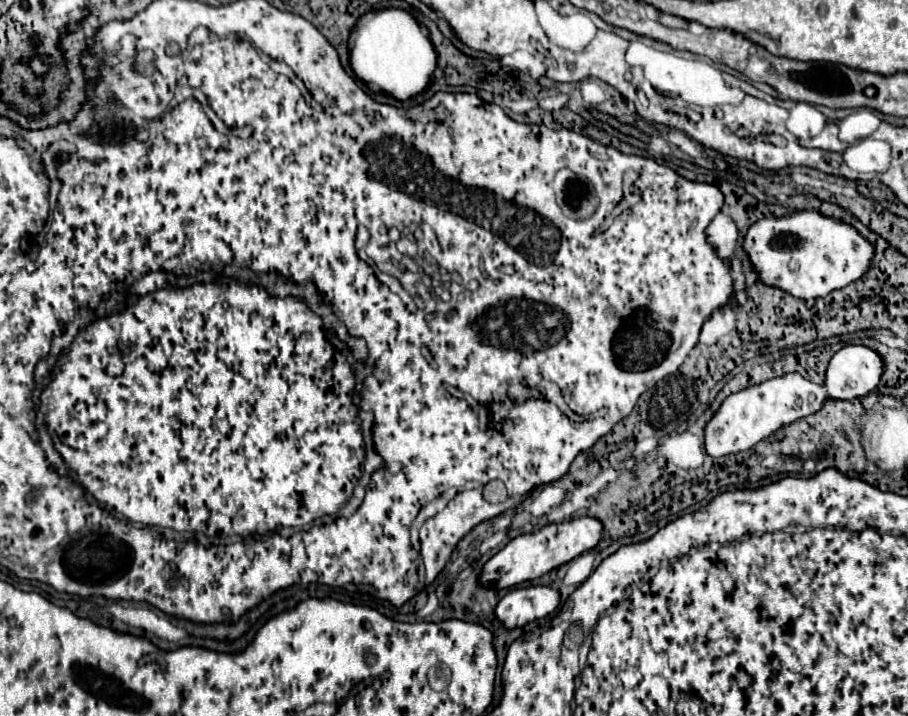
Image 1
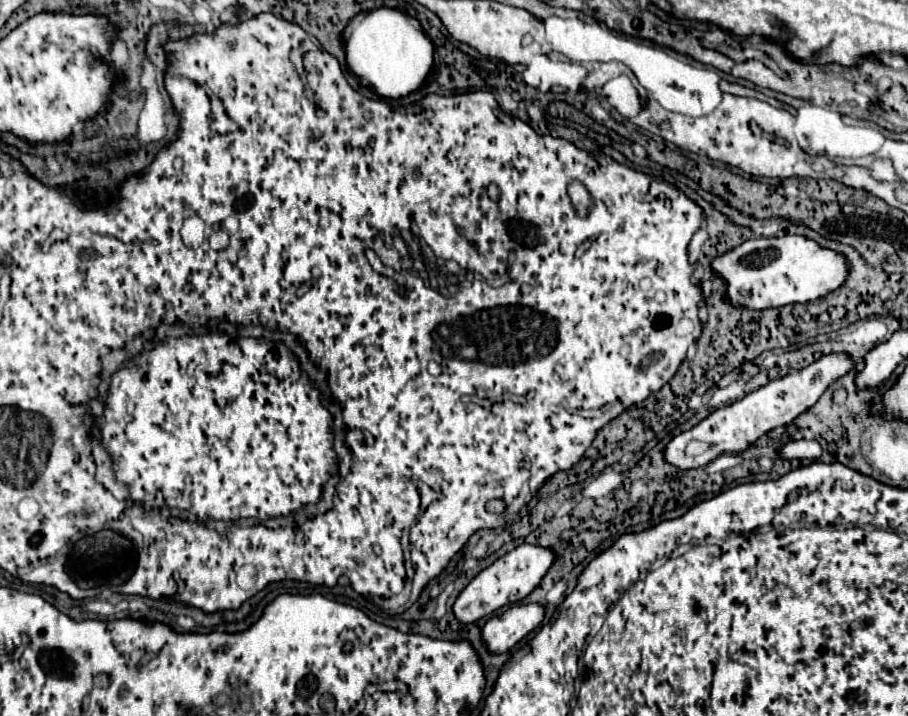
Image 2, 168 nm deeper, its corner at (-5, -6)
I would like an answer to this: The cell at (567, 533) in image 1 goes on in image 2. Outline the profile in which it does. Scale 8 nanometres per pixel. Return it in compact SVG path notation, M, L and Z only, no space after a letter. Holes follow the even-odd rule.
M528 543L518 545L510 553L506 553L498 561L494 561L490 567L482 569L468 583L468 587L458 595L458 599L452 607L454 617L460 623L474 623L506 605L514 605L518 601L522 601L540 583L540 579L546 575L546 571L552 567L552 563L554 563L554 553L550 549L528 545Z

